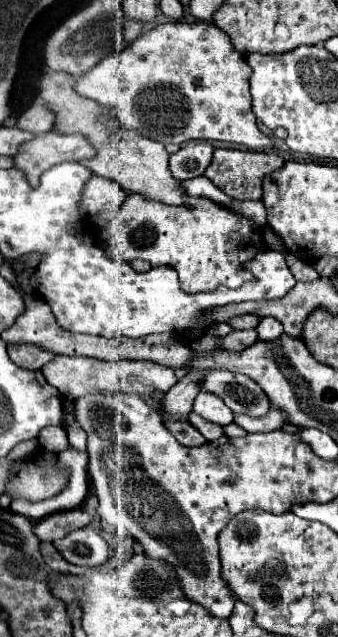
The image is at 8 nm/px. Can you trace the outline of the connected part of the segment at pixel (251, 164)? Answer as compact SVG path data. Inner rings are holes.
M217 148L213 154L213 160L209 168L205 170L205 176L227 196L235 200L261 200L263 194L263 178L267 174L277 172L283 168L283 158L275 152L243 152L243 150L227 150L227 148Z

